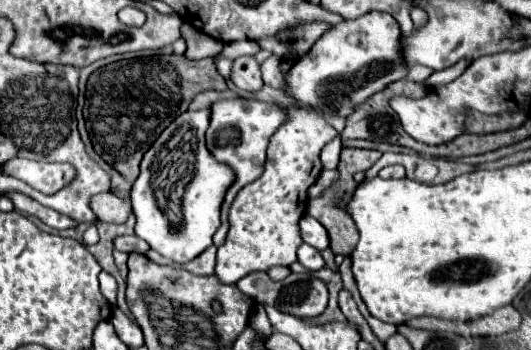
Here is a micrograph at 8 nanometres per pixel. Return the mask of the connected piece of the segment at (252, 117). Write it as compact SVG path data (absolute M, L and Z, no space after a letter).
M230 99L230 101L216 101L210 109L210 127L206 131L206 147L210 151L210 155L218 161L228 165L236 179L230 185L230 189L226 191L222 209L220 209L220 227L214 233L214 245L220 247L224 243L226 231L228 231L228 209L236 197L236 193L252 183L254 179L258 179L264 171L264 161L266 161L266 147L268 147L268 139L270 135L276 131L276 127L280 127L280 123L284 123L284 109L272 103L264 103L264 101L256 101L256 99Z

